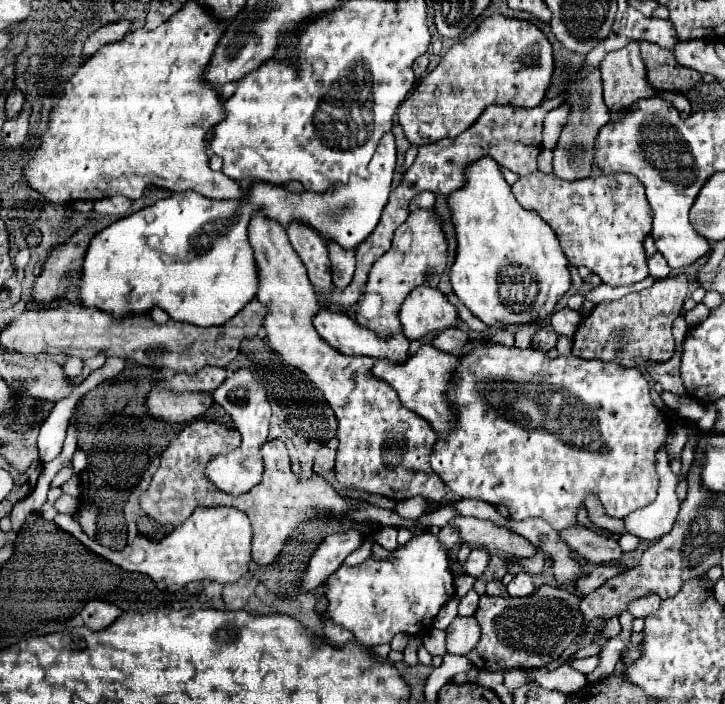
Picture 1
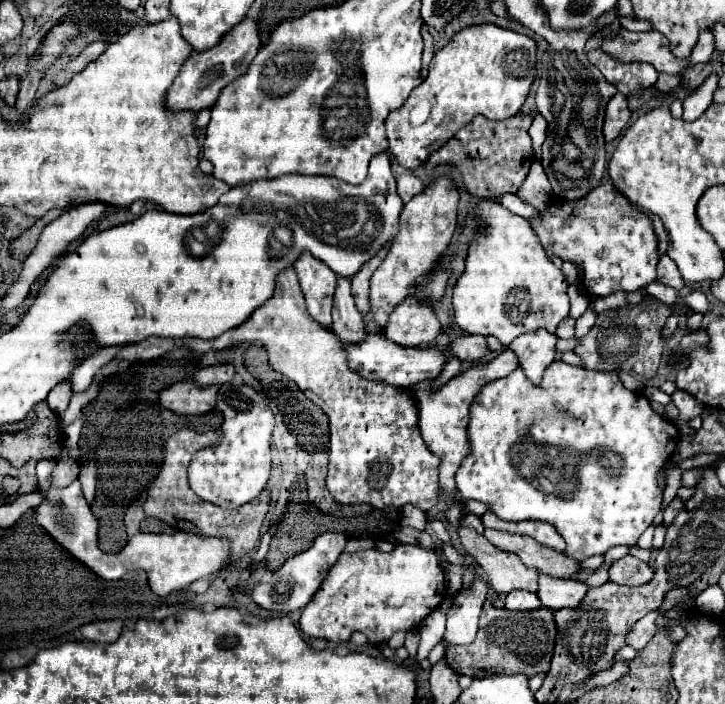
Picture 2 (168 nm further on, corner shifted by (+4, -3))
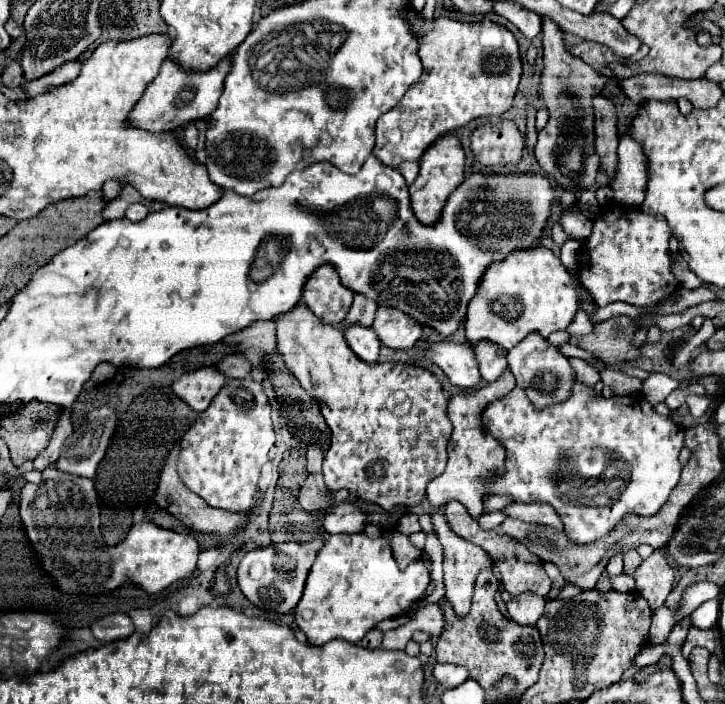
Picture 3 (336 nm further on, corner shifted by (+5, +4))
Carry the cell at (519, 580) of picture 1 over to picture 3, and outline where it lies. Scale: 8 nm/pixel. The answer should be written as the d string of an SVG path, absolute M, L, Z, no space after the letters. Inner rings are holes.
M519 594L507 602L507 612L513 622L523 626L533 626L543 616L543 606L545 600L541 596Z

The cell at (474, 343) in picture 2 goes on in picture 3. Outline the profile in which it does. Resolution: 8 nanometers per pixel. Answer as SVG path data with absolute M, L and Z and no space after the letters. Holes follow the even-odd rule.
M489 340L475 342L473 352L479 364L479 372L487 382L493 382L493 378L497 378L507 368L507 358L505 358L503 348Z

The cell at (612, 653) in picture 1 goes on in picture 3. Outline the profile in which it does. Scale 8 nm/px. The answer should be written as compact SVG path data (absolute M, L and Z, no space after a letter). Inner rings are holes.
M655 550L629 576L635 580L635 588L641 594L645 594L645 600L649 602L653 612L663 606L663 602L665 602L667 594L673 590L673 582L675 582L675 570L671 568L671 564L667 562L667 558L661 550Z

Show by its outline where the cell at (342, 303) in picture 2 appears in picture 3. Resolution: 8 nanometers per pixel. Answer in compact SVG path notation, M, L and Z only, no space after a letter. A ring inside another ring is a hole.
M359 322L345 326L345 340L349 348L365 362L377 362L379 356L379 338L369 326L361 326Z

